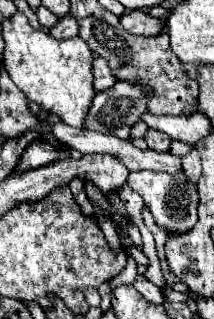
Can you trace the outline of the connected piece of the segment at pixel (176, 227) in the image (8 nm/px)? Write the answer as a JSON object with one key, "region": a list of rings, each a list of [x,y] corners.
{"region":[[[138,171],[138,173],[130,173],[128,175],[128,185],[142,195],[146,207],[150,209],[150,213],[156,219],[156,225],[166,229],[168,233],[186,233],[194,227],[198,215],[196,215],[196,207],[198,207],[198,193],[190,187],[188,179],[178,173],[176,177],[168,175],[168,173],[156,173],[156,171]]]}

